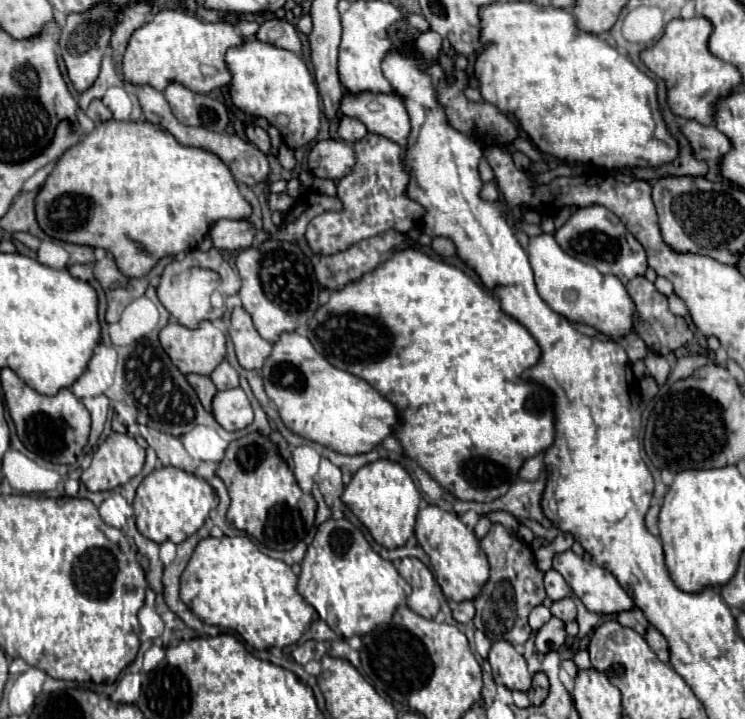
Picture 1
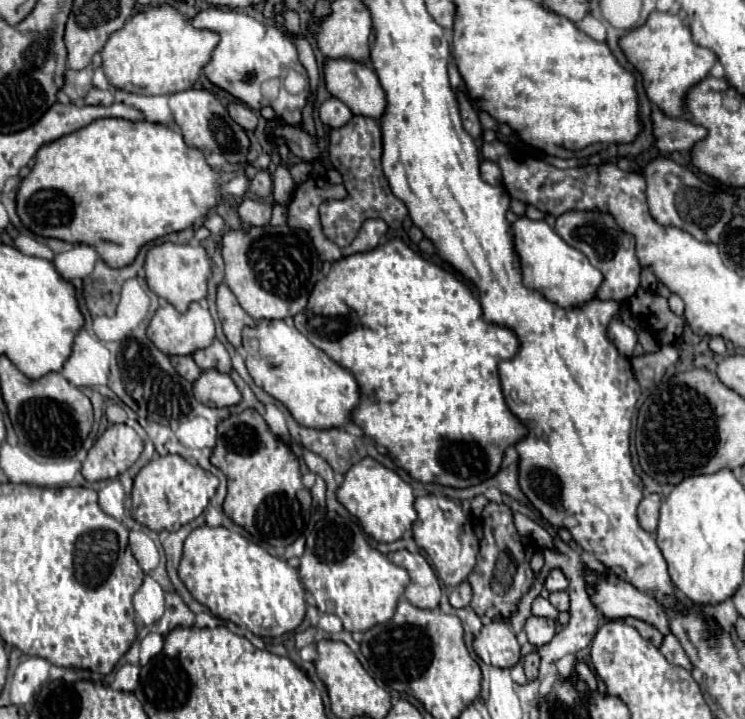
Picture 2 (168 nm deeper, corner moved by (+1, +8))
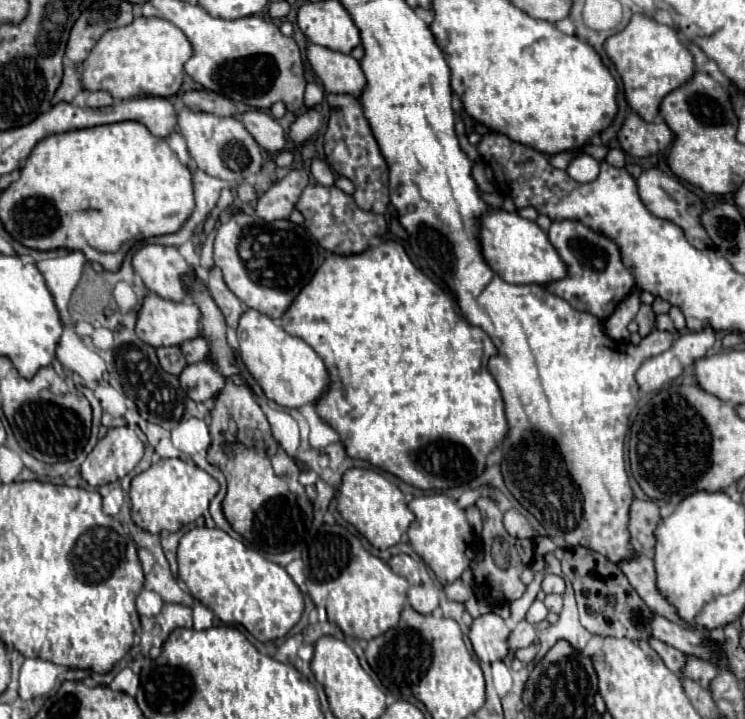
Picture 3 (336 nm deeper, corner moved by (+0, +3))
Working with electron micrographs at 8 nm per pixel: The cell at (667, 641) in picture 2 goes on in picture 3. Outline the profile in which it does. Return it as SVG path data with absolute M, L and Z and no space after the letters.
M688 656L688 662L686 662L686 668L682 670L682 674L686 676L686 678L690 678L690 680L696 680L702 688L710 688L710 682L712 682L712 678L716 678L716 674L718 674L720 670L714 666L714 664L710 664L710 662L704 662L704 660L700 660L700 658L694 658L694 656Z

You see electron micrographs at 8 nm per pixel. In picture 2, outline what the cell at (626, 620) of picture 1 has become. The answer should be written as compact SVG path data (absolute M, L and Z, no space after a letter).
M627 617L627 619L623 619L627 625L631 625L631 627L635 627L645 639L649 639L655 647L659 647L659 643L661 643L661 639L663 639L663 635L653 627L653 625L647 625L645 621L639 621L639 619L633 619L633 617Z

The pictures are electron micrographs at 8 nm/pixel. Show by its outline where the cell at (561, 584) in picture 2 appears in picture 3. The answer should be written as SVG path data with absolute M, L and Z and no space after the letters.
M546 574L544 582L542 582L542 590L546 594L562 594L564 592L564 578L556 576L556 574Z

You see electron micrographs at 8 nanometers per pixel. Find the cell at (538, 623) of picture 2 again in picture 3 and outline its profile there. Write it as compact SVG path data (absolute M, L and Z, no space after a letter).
M526 620L518 622L512 632L510 632L510 638L508 638L508 648L510 650L518 650L518 648L526 648L534 642L536 638L536 632L534 632L534 626L528 624Z

